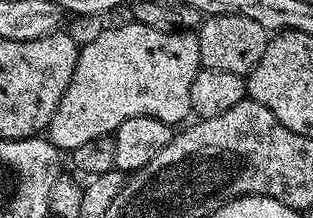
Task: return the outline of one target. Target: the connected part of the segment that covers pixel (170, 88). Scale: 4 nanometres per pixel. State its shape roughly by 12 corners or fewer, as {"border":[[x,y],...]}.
{"border":[[135,22],[80,48],[46,139],[192,116],[195,31]]}

